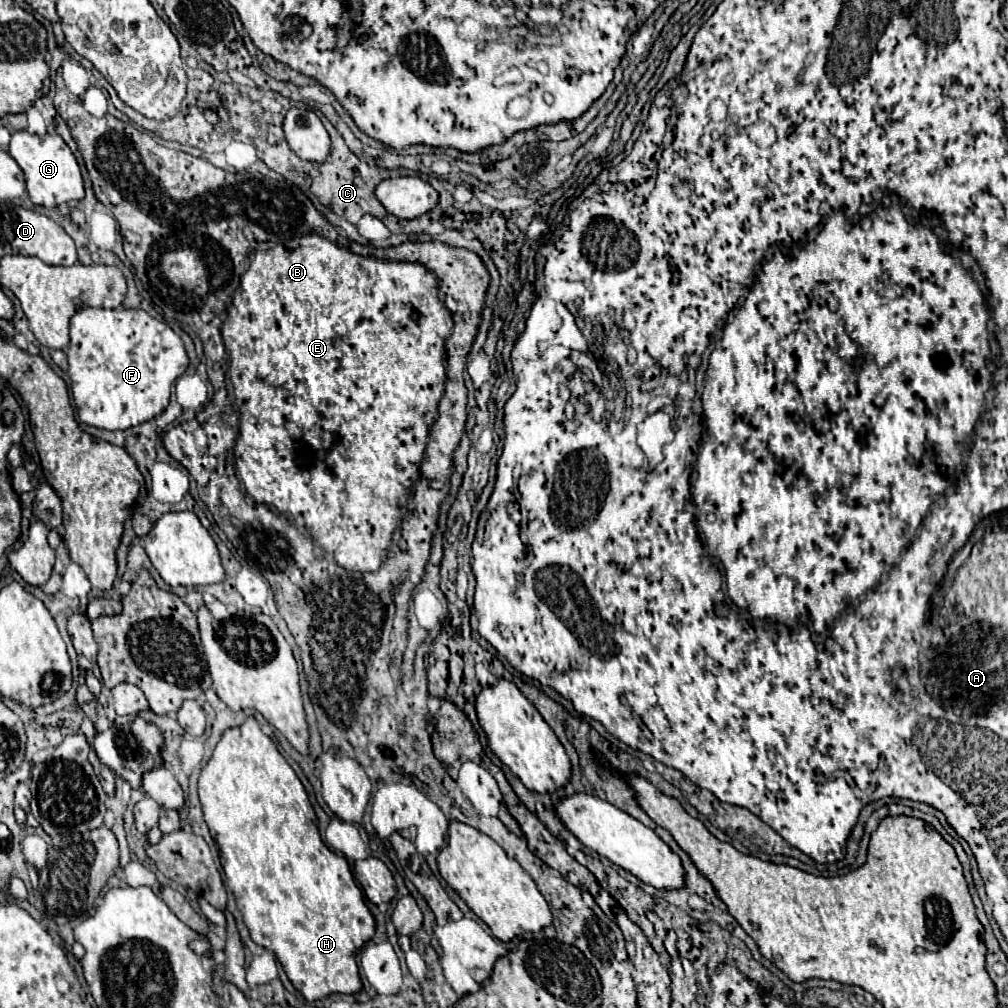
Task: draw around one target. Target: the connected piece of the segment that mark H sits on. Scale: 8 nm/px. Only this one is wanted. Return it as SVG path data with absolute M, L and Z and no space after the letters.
M247 717L239 727L231 727L221 735L221 739L219 739L219 743L217 743L217 747L215 747L211 759L209 759L209 763L203 767L203 771L199 775L199 787L197 789L199 789L199 801L201 801L203 815L205 815L205 823L207 823L209 831L211 831L213 841L219 847L219 859L221 865L223 865L227 887L235 895L237 907L243 913L243 921L245 921L245 925L247 925L247 929L251 933L251 939L257 945L261 945L261 947L265 947L265 949L269 949L269 951L273 951L277 955L277 959L281 961L289 981L293 983L293 987L307 1001L317 1001L317 999L323 999L323 997L327 997L331 993L357 993L361 989L361 979L359 979L359 969L357 969L357 953L373 937L375 919L373 919L373 915L369 913L369 909L365 905L363 893L355 883L355 877L351 873L351 867L349 867L347 859L343 855L337 855L337 853L329 851L327 845L321 843L319 829L317 829L317 817L315 817L315 811L313 811L313 807L309 803L309 797L307 797L299 777L289 767L285 757L277 751L275 743L267 735L263 735L261 727L255 721L255 717Z

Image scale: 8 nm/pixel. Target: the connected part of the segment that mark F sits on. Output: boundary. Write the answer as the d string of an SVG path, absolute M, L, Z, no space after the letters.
M83 307L71 317L69 345L65 349L69 363L71 393L79 413L79 419L89 427L123 431L137 427L165 411L171 397L171 387L177 377L181 377L189 365L187 353L183 349L181 337L163 321L157 321L143 309L95 309Z

